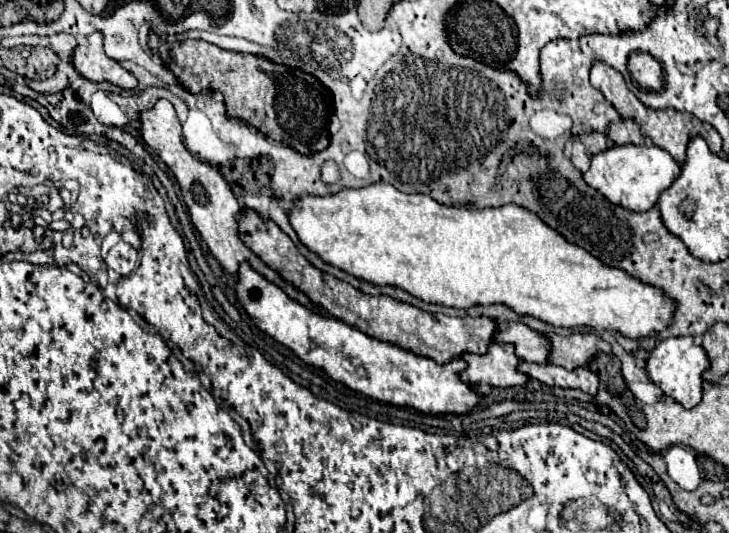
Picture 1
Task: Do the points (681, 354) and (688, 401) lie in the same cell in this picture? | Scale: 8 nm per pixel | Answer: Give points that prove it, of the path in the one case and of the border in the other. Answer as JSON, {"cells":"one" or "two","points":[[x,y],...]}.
{"cells":"one","points":[[680,375]]}

